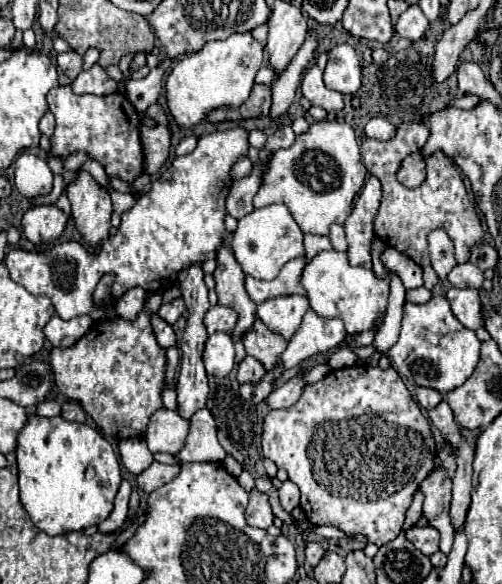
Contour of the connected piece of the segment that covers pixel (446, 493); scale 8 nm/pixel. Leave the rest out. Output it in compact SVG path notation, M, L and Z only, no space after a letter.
M449 445L443 447L443 451L437 457L437 465L435 471L421 483L421 491L425 493L425 503L423 503L423 513L417 525L421 525L421 521L427 521L427 525L433 525L439 533L441 533L441 543L439 549L447 555L451 551L453 545L453 525L449 521L449 503L451 503L451 477L455 473L455 455L451 451Z

